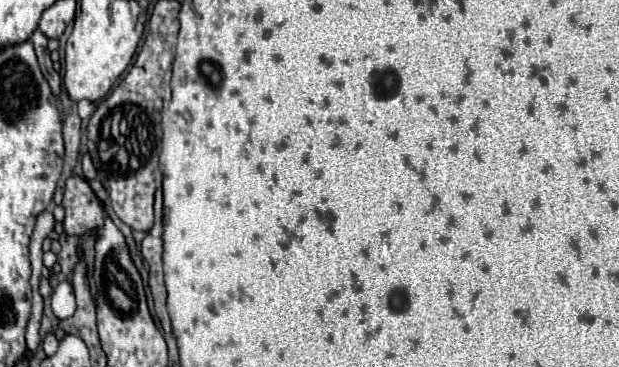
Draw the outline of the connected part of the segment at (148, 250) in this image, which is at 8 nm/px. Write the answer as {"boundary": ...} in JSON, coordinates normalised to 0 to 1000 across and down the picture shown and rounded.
{"boundary":[[[257,515],[250,526],[250,619],[237,635],[237,646],[228,662],[228,689],[234,700],[234,711],[241,717],[241,782],[247,793],[250,809],[250,847],[254,864],[267,896],[267,907],[276,907],[276,875],[270,858],[270,787],[263,771],[263,534],[262,518]]]}

